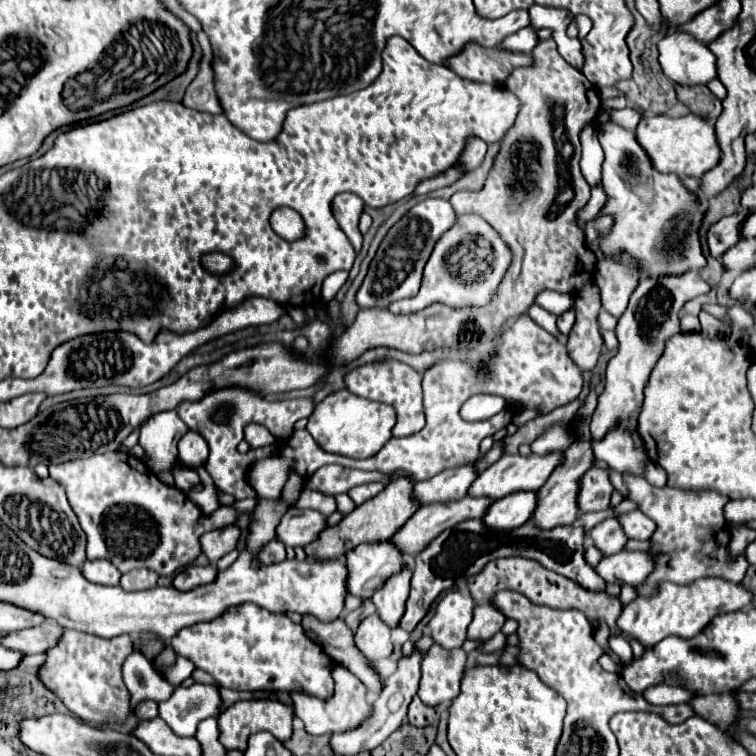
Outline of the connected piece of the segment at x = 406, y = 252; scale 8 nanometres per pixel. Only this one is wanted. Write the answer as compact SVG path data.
M425 198L413 206L383 238L375 258L369 264L369 272L357 292L359 308L389 308L393 302L411 298L419 292L423 266L429 260L435 242L447 232L455 222L455 212L447 200Z

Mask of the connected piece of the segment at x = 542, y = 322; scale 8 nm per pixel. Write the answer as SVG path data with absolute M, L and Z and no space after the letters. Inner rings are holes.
M537 304L529 310L529 316L531 316L531 320L533 320L533 322L537 322L537 324L539 324L541 328L545 328L549 334L553 334L553 336L561 338L561 334L557 332L557 326L555 326L557 316L553 316L551 312L547 312L545 308L541 308L541 306L537 306Z

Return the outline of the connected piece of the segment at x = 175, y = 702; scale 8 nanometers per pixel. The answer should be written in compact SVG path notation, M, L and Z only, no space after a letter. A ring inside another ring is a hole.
M179 686L167 702L159 704L159 718L163 718L177 736L195 736L201 720L219 716L219 704L219 686Z

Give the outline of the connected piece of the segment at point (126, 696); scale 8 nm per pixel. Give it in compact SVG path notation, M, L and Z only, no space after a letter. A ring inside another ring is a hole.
M65 630L61 644L57 644L57 648L49 648L47 662L39 668L39 678L81 720L95 724L123 722L129 714L131 694L123 684L121 664L131 652L133 642L129 636L101 638L85 632Z

